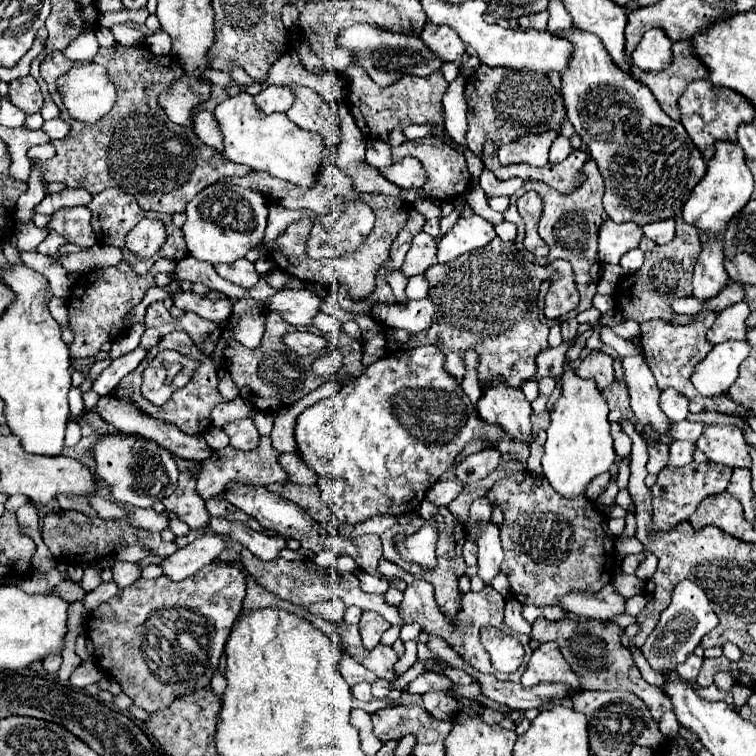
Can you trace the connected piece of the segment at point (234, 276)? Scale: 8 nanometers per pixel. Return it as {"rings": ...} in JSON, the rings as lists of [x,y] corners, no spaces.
{"rings":[[[242,258],[240,262],[232,262],[232,264],[216,264],[216,272],[224,280],[236,286],[242,286],[244,290],[254,288],[254,284],[258,282],[258,272],[254,270],[254,264],[248,262],[246,258]]]}

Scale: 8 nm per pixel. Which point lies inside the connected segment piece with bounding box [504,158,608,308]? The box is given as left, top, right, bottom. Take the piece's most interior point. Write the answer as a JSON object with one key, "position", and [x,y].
{"position":[570,222]}

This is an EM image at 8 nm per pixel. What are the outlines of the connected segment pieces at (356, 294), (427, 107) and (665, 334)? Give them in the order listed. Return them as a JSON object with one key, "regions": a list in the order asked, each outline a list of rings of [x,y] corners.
{"regions":[[[[362,194],[362,200],[366,204],[370,204],[370,208],[374,210],[376,214],[376,224],[374,224],[374,230],[370,232],[370,236],[364,240],[362,248],[358,248],[356,252],[352,254],[346,254],[346,256],[338,256],[338,258],[332,258],[332,260],[314,260],[306,254],[306,240],[308,240],[308,230],[310,230],[310,220],[308,218],[302,218],[294,224],[290,224],[286,228],[286,232],[282,232],[268,248],[268,254],[270,258],[276,262],[276,266],[298,278],[298,280],[304,280],[304,282],[319,283],[326,288],[331,286],[342,286],[348,290],[350,294],[350,300],[352,302],[362,302],[366,300],[374,288],[376,288],[376,276],[378,276],[378,270],[388,262],[390,258],[390,246],[394,242],[394,238],[400,234],[400,230],[404,228],[404,224],[408,222],[408,212],[410,212],[410,206],[408,202],[402,200],[402,206],[394,206],[390,202],[382,202],[386,200],[384,196],[374,196],[374,194]]],[[[350,66],[348,72],[348,84],[350,84],[350,112],[358,124],[358,128],[368,138],[380,138],[386,140],[386,134],[396,126],[410,126],[410,124],[444,124],[444,106],[442,96],[448,90],[448,82],[444,80],[444,74],[432,72],[426,78],[420,76],[404,76],[396,84],[388,88],[378,88],[364,70],[358,66]]],[[[702,310],[698,314],[694,314],[694,320],[690,324],[670,324],[670,322],[660,322],[660,320],[648,320],[642,322],[642,334],[640,334],[640,346],[642,346],[642,354],[646,358],[648,368],[652,370],[656,384],[664,390],[664,388],[676,388],[680,394],[684,394],[690,400],[690,410],[692,414],[700,414],[700,412],[720,412],[720,414],[730,414],[734,418],[738,418],[740,422],[748,424],[748,408],[744,408],[742,404],[734,402],[728,394],[718,394],[718,396],[700,396],[690,380],[694,368],[698,362],[702,362],[706,358],[706,354],[714,348],[712,342],[708,342],[706,334],[712,328],[712,324],[716,322],[718,312],[714,310]]]]}

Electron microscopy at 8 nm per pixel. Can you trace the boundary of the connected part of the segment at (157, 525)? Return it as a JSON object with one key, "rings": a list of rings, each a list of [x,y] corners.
{"rings":[[[126,506],[128,514],[132,514],[132,526],[138,526],[138,528],[146,528],[146,530],[156,530],[160,532],[162,528],[168,526],[166,522],[166,516],[162,514],[156,514],[152,508],[134,508],[134,506]]]}

